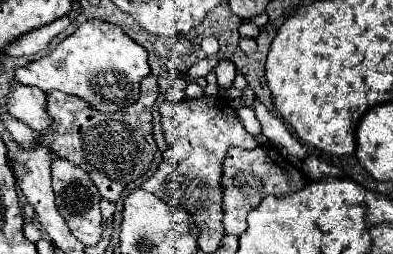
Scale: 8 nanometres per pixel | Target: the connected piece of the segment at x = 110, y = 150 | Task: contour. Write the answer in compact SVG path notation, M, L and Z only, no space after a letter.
M150 74L142 80L140 98L136 104L122 108L114 114L102 114L92 110L84 100L70 94L48 90L48 114L54 118L54 132L44 138L44 144L58 156L88 172L100 196L116 202L128 182L138 180L156 154L156 142L152 136L152 106L158 98L156 78Z

